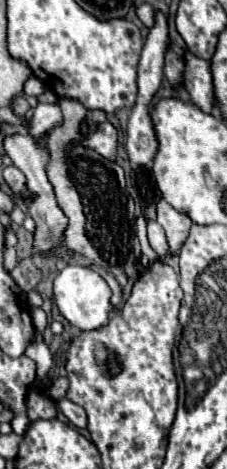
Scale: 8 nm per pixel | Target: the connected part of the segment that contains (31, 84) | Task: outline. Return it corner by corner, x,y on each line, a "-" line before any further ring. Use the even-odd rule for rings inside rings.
29,77
27,81
25,81
25,97
37,97
37,95
41,95
45,91
45,87
43,87
43,83
37,79
37,77

